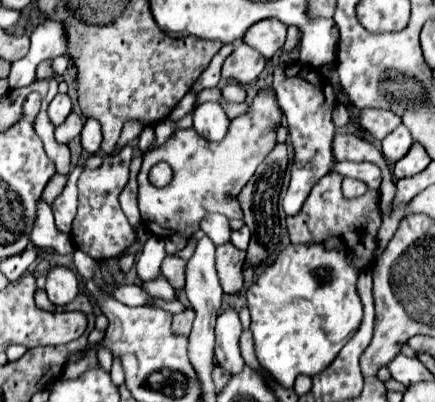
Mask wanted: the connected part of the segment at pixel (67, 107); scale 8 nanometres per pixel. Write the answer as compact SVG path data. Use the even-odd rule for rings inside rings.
M57 94L57 96L51 100L49 110L47 110L49 120L51 120L55 126L59 126L59 124L69 116L69 112L71 112L71 100L69 100L67 94Z

